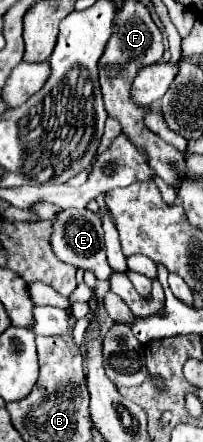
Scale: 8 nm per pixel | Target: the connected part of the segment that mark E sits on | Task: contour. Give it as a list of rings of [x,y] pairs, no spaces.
[[[62,209],[52,219],[52,237],[50,245],[56,257],[68,265],[74,265],[84,271],[92,271],[100,281],[108,281],[114,275],[114,269],[108,265],[106,259],[106,245],[104,245],[104,229],[100,217],[90,209]]]

